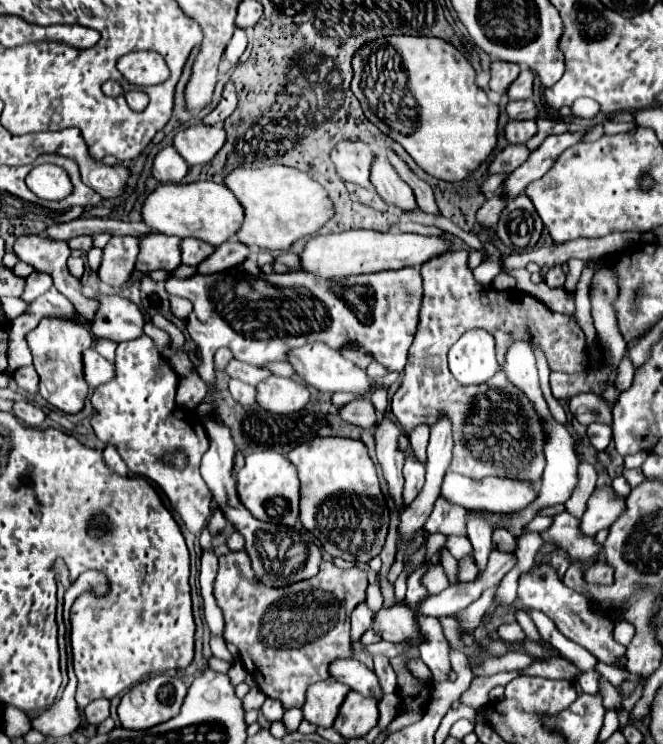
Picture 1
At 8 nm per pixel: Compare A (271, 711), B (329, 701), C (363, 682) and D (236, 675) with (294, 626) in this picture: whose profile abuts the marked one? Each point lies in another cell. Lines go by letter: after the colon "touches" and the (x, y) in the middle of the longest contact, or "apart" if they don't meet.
A: touches (279, 700)
B: touches (310, 686)
C: touches (336, 660)
D: touches (243, 665)

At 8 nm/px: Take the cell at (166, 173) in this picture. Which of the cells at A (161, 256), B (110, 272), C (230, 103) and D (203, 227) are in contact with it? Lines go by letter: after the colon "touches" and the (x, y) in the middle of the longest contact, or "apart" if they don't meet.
A: apart
B: apart
C: apart
D: touches (170, 182)

